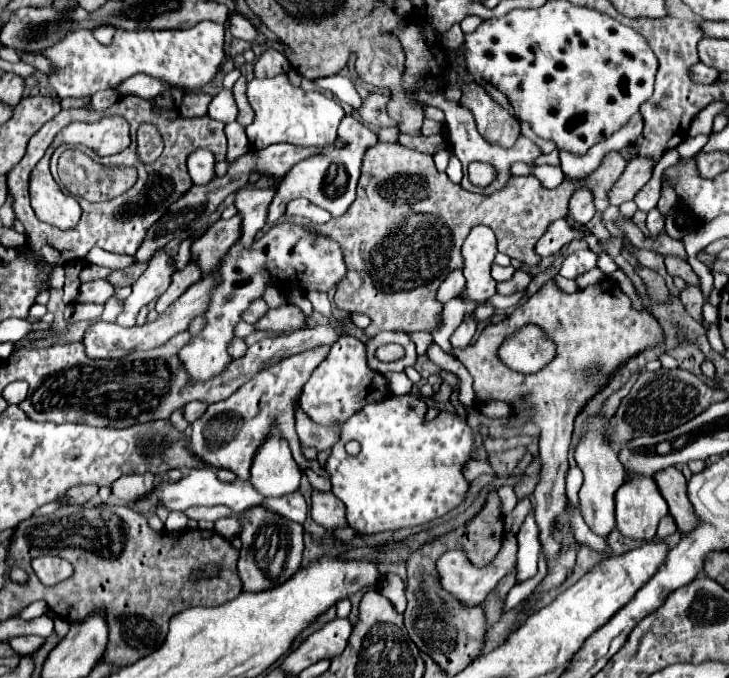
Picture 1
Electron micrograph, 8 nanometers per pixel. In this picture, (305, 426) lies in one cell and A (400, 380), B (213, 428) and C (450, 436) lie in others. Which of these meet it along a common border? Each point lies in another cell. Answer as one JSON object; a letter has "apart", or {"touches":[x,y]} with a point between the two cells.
{"A":"apart","B":{"touches":[295,429]},"C":{"touches":[338,437]}}

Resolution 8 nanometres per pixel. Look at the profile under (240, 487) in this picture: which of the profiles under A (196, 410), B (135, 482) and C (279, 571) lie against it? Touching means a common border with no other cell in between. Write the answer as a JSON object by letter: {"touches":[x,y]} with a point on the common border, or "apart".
{"A":"apart","B":{"touches":[145,495]},"C":{"touches":[251,508]}}

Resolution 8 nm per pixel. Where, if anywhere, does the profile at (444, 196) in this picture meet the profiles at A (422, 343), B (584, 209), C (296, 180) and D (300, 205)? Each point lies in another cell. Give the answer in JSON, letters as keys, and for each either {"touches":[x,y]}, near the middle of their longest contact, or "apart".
{"A":{"touches":[418,331]},"B":{"touches":[578,190]},"C":{"touches":[346,211]},"D":{"touches":[322,223]}}

